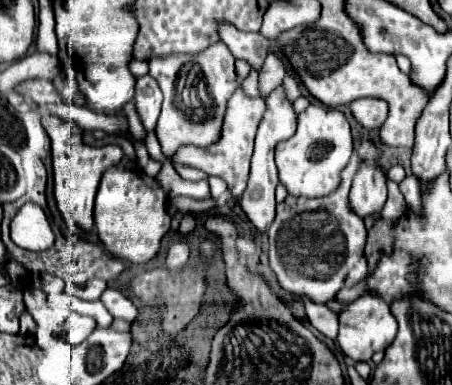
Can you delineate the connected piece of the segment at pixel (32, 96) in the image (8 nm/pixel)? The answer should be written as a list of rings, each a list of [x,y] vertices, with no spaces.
[[[38,80],[38,82],[24,82],[22,86],[16,86],[16,90],[26,100],[34,100],[38,106],[64,102],[64,98],[60,96],[60,92],[54,88],[52,82],[42,82],[42,80]]]

